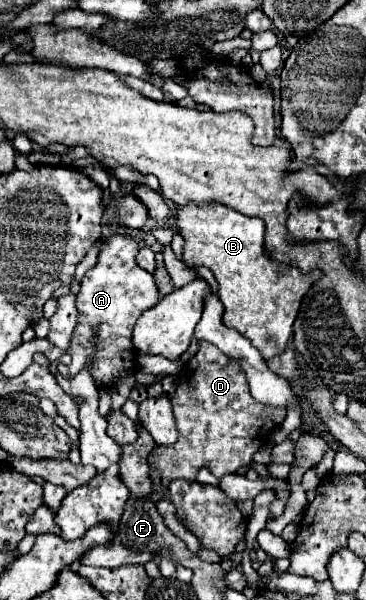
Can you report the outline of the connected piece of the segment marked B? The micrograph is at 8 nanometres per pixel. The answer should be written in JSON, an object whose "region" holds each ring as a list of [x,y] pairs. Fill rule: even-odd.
{"region":[[[221,203],[183,205],[173,209],[175,225],[183,237],[183,263],[193,267],[207,267],[213,271],[219,285],[219,297],[225,305],[223,325],[237,329],[247,337],[263,359],[271,359],[285,351],[293,321],[301,307],[301,299],[309,287],[321,277],[319,271],[301,273],[285,263],[271,261],[263,255],[265,225],[257,217],[247,217]]]}

